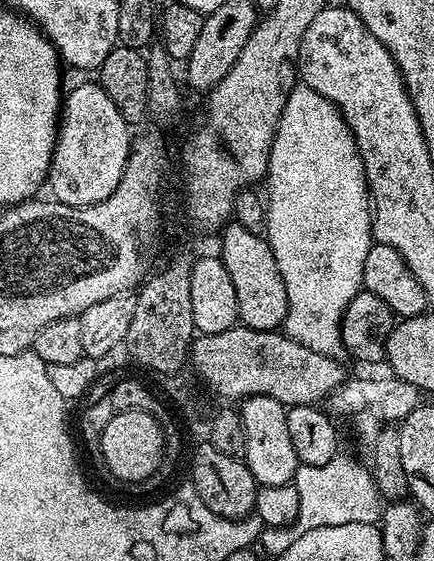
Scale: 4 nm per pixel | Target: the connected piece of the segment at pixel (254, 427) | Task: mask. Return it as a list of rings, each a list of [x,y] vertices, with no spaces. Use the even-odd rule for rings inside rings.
[[[247,397],[240,402],[239,412],[245,428],[243,460],[258,486],[288,485],[299,466],[295,447],[291,447],[291,431],[287,431],[287,409],[274,397]]]

